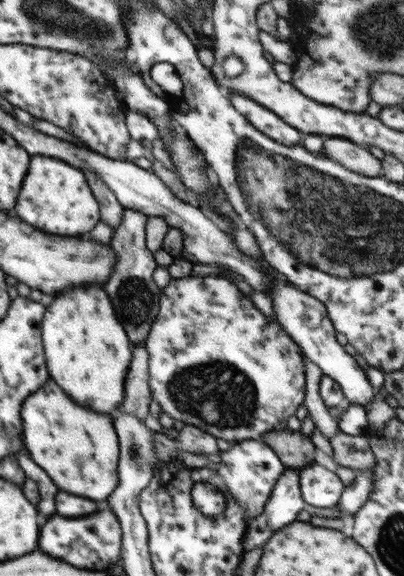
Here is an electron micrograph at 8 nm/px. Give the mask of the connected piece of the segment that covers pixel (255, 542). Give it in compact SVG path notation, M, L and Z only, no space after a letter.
M286 468L282 472L264 506L264 512L258 518L249 521L243 540L245 552L262 547L274 531L297 521L298 513L308 508L300 493L299 473L303 468Z

